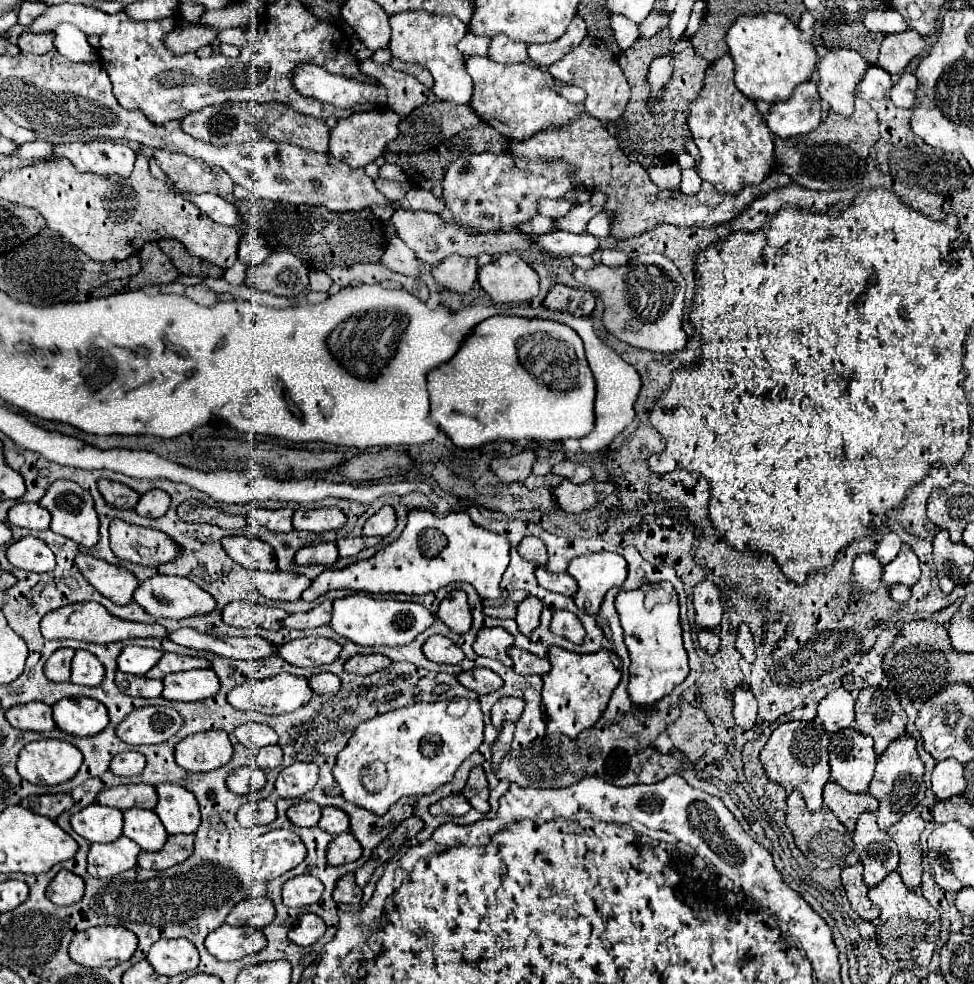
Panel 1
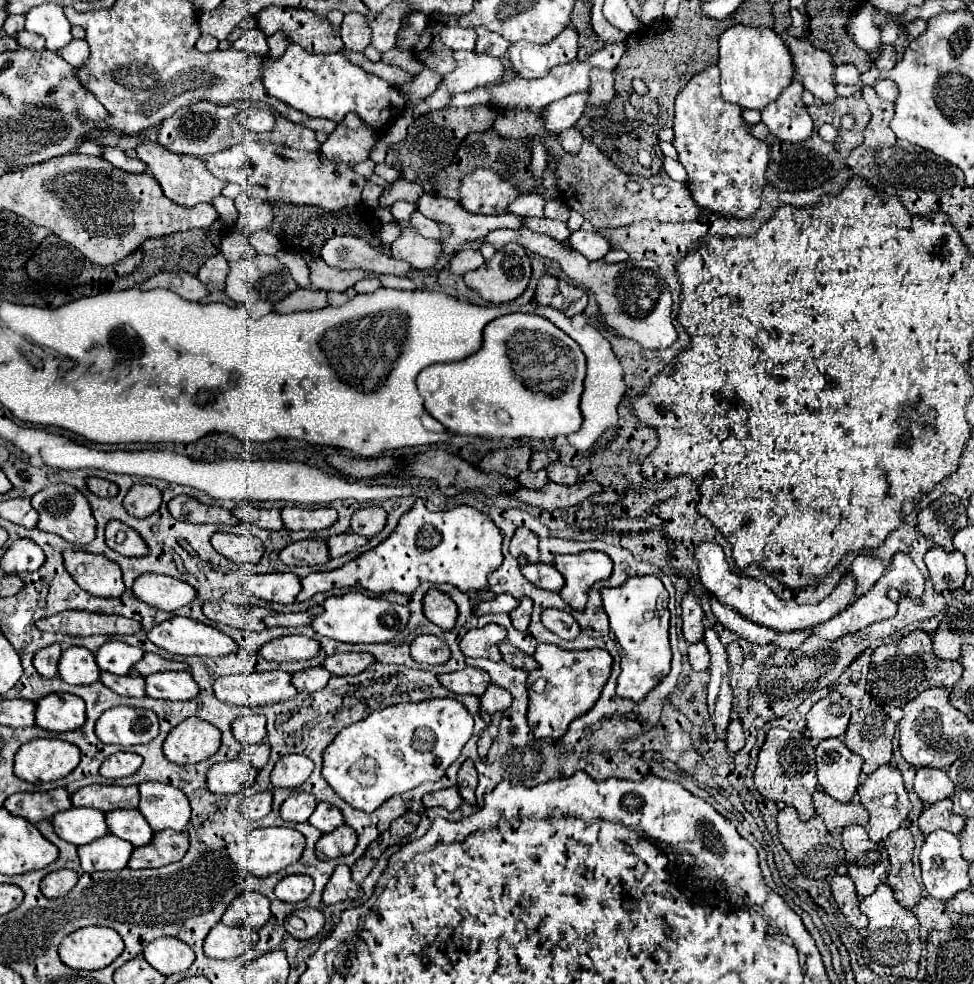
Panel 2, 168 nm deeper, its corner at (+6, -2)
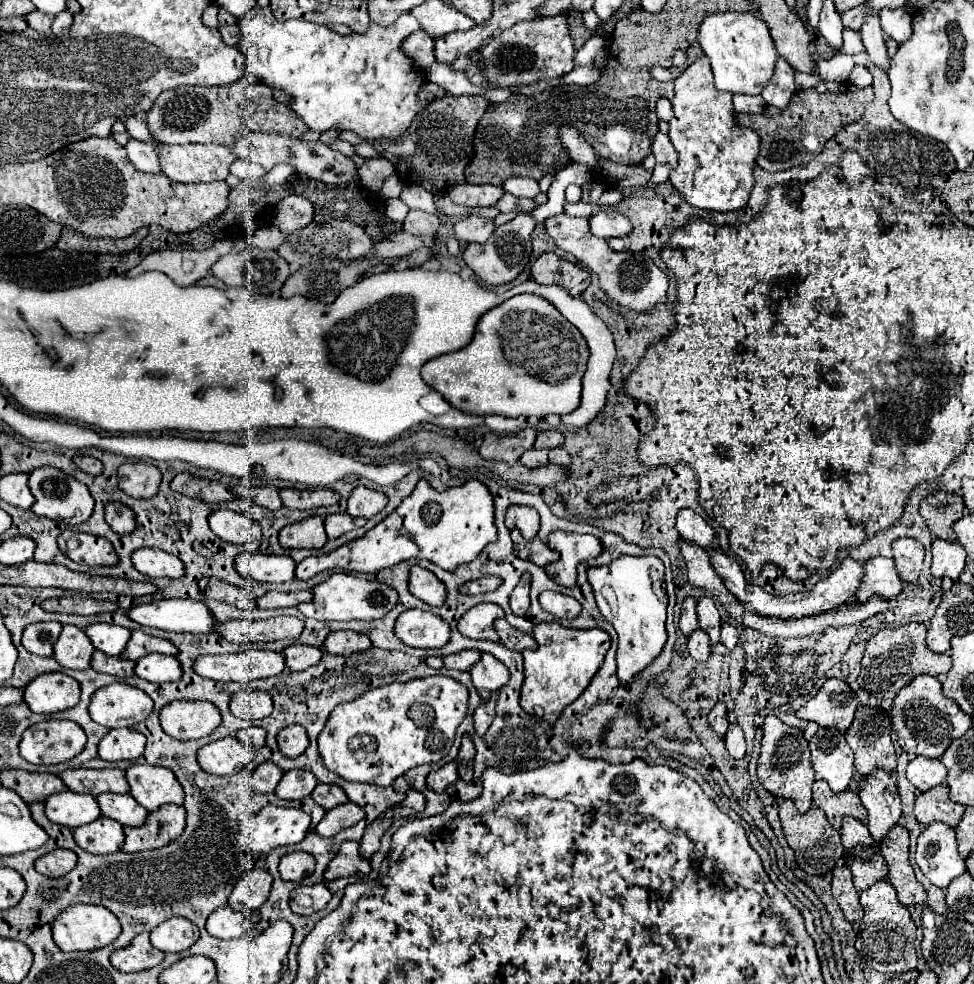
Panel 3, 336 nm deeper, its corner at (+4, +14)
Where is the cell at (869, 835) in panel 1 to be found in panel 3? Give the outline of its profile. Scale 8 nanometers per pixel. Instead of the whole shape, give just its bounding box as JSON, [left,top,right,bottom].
[840,818,888,892]

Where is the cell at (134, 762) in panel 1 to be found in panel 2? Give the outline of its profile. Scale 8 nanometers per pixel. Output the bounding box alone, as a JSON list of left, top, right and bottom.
[100,752,142,778]

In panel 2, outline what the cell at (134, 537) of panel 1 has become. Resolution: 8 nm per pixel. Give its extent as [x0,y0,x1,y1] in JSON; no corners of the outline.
[106,520,148,556]

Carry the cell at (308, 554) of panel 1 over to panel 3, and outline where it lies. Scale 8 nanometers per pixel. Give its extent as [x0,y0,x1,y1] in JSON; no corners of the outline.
[278,516,326,548]

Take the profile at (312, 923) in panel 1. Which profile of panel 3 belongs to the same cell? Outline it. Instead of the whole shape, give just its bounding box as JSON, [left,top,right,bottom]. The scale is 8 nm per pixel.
[290,884,332,916]

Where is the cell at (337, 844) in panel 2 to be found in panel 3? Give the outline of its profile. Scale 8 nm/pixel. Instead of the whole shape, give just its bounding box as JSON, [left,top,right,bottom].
[316,802,364,836]

